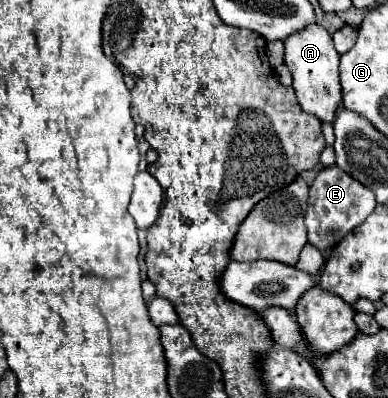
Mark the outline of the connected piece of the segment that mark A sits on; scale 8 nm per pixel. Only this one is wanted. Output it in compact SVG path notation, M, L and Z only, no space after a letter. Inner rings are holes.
M321 25L307 27L307 31L291 35L285 43L285 65L293 75L293 89L301 109L323 123L333 123L343 101L343 93L339 81L339 53L333 47L331 35Z

